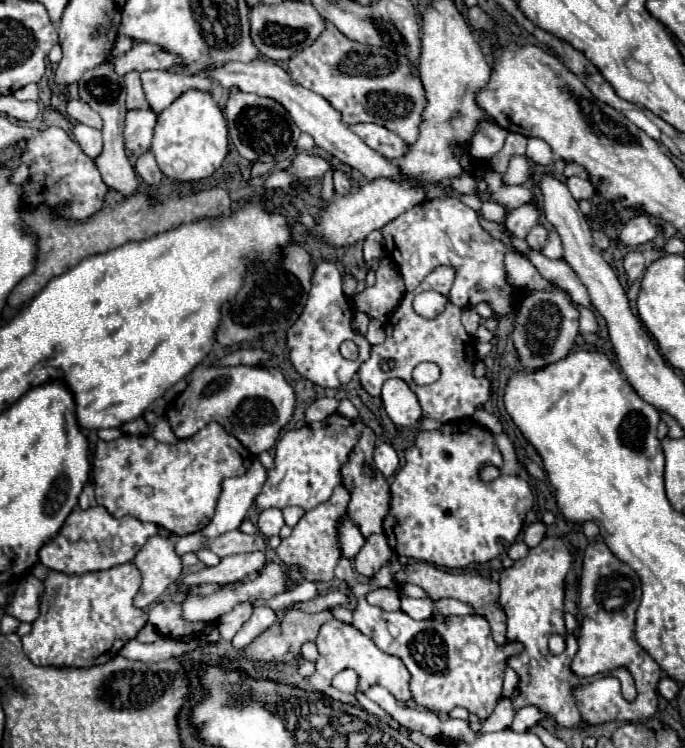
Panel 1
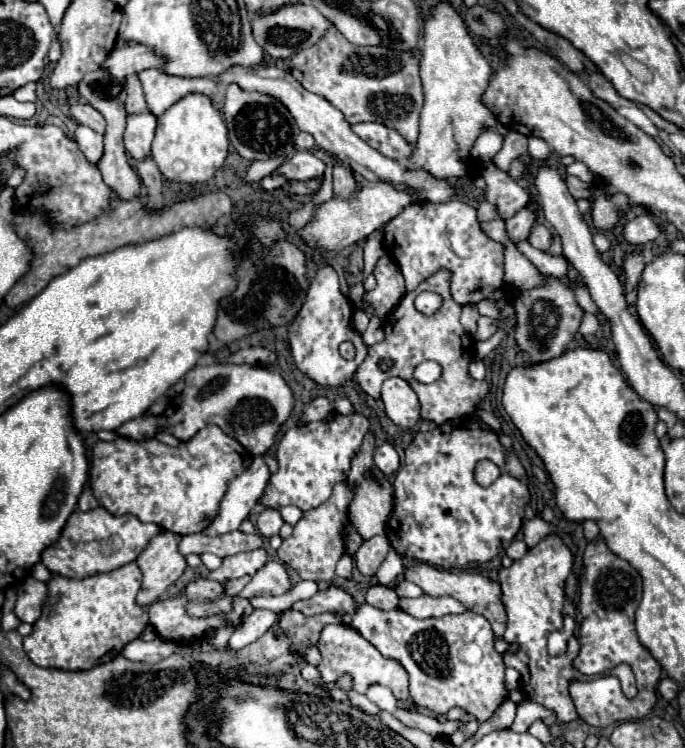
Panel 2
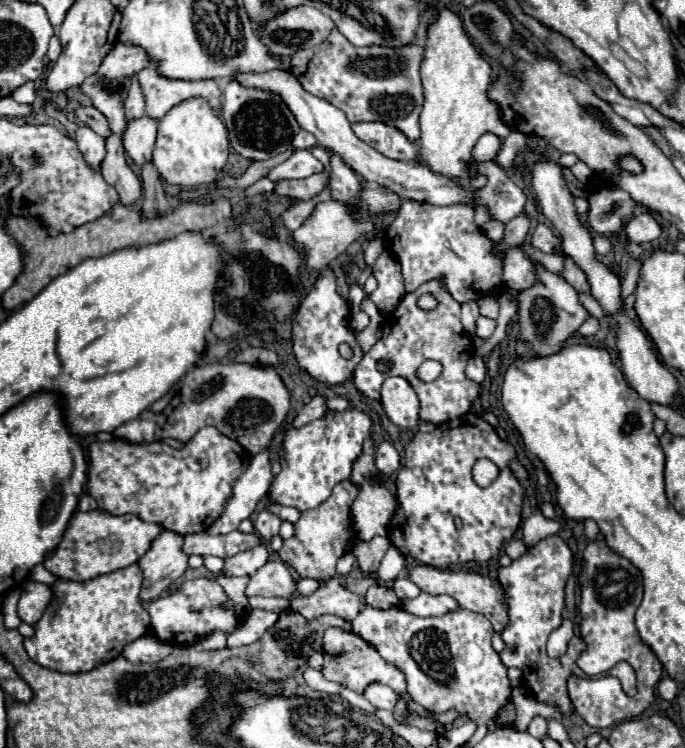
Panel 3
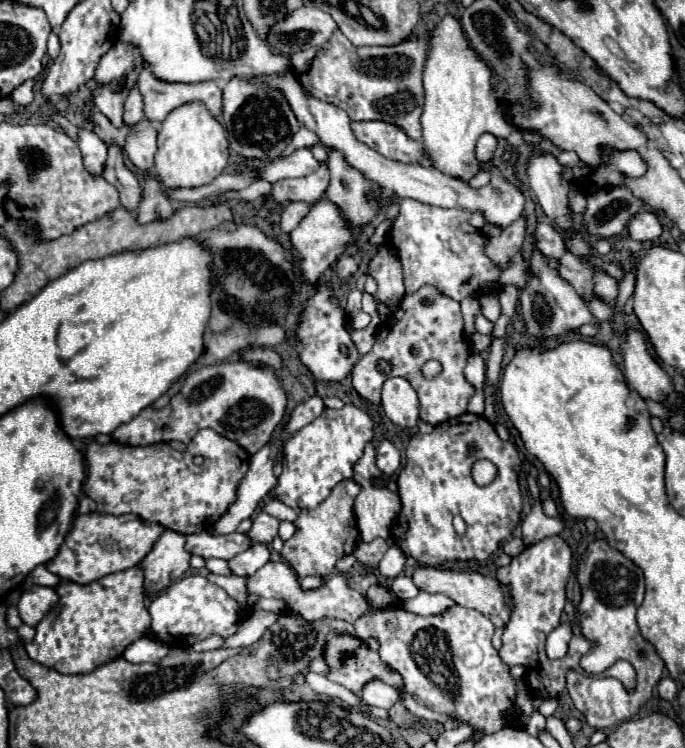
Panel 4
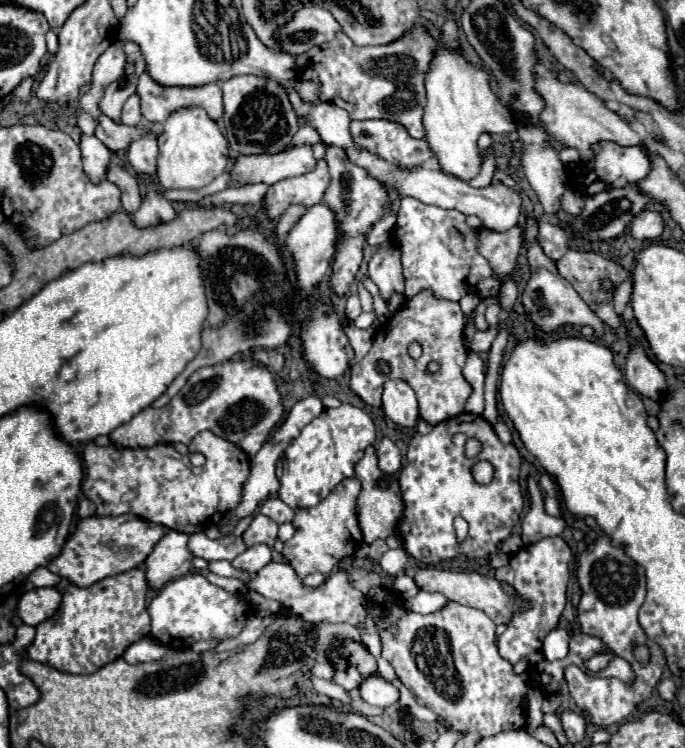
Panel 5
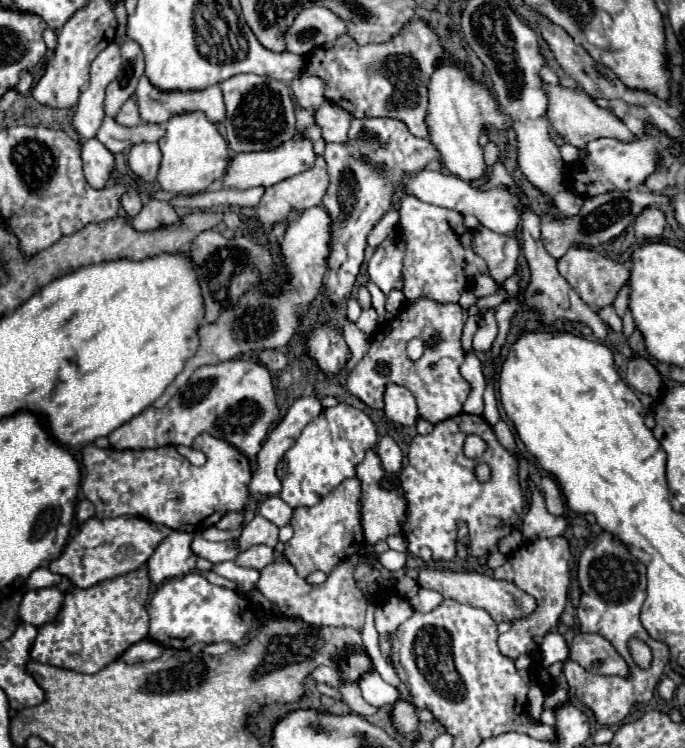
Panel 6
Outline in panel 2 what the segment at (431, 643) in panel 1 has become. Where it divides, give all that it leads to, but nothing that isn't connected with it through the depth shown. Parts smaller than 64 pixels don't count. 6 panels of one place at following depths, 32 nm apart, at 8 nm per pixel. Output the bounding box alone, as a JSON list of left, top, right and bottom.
[336,550,508,722]

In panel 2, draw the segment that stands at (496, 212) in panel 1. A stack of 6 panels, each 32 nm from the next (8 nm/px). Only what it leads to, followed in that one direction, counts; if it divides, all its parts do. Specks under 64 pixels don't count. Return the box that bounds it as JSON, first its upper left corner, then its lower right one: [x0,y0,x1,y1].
[476,202,498,222]

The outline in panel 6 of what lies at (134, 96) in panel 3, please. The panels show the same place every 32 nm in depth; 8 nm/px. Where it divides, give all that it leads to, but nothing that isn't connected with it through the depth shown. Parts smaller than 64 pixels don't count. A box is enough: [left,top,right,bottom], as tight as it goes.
[114,100,142,126]

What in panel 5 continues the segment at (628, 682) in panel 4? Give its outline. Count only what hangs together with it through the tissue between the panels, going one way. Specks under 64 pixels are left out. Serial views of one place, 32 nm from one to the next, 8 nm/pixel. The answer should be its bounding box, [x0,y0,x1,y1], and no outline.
[597,656,634,682]

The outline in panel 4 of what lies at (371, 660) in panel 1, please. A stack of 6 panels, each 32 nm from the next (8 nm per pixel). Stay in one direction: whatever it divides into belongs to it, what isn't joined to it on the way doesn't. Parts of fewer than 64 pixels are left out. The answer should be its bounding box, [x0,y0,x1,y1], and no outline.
[324,634,402,692]

